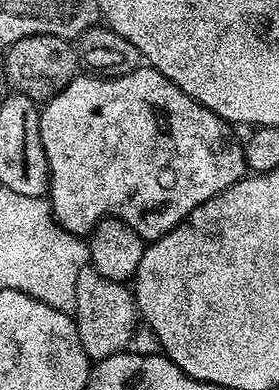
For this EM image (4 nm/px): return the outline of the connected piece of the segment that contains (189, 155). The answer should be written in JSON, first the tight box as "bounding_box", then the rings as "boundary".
{"bounding_box":[39,65,246,241],"boundary":[[[141,65],[138,69],[134,69],[134,73],[126,73],[122,77],[114,77],[113,79],[106,79],[91,73],[77,74],[76,78],[70,81],[70,85],[66,85],[66,89],[58,92],[53,99],[47,100],[39,108],[39,112],[40,140],[48,162],[46,195],[51,202],[52,215],[56,218],[56,224],[72,235],[88,237],[103,219],[110,217],[125,222],[145,241],[160,239],[166,233],[170,233],[170,229],[179,225],[194,208],[202,205],[202,201],[210,201],[210,197],[230,189],[230,185],[234,185],[246,175],[244,143],[240,139],[236,140],[236,135],[232,132],[235,130],[230,124],[222,117],[215,115],[210,109],[206,109],[198,101],[194,101],[194,97],[182,93],[182,89],[178,89],[178,85],[174,85],[174,81],[162,77],[162,73],[158,73],[147,65]]]}

